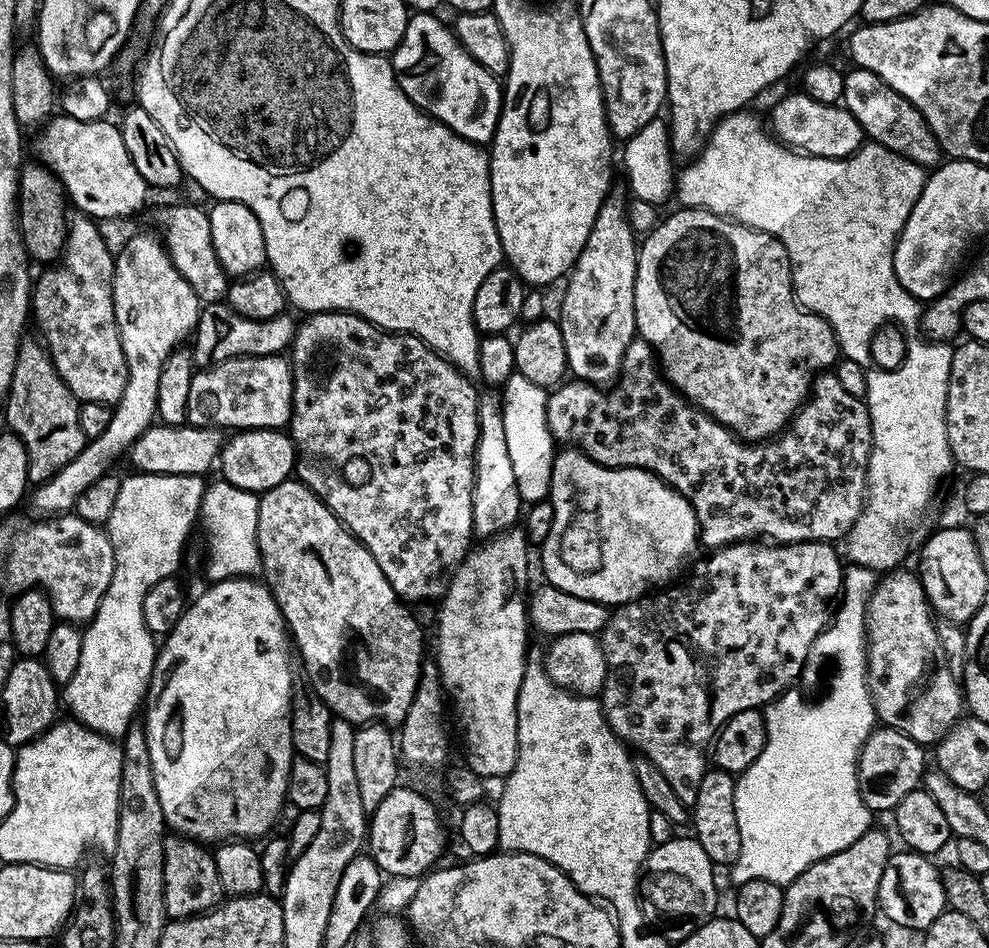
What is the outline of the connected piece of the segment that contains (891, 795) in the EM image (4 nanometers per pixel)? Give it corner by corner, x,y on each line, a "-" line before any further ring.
877,727
860,747
860,759
856,761
856,777
864,805
873,814
891,813
916,788
921,787
926,771
925,745
893,728

